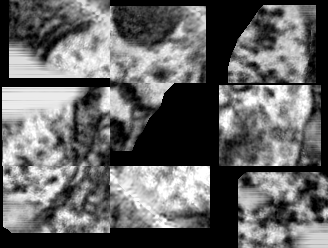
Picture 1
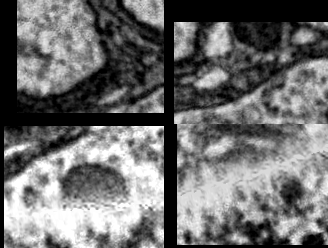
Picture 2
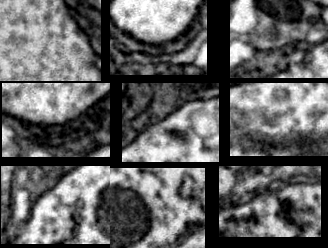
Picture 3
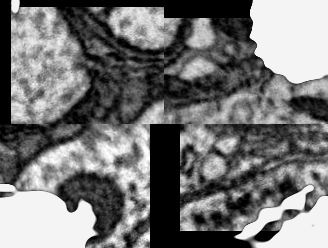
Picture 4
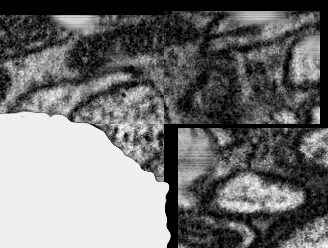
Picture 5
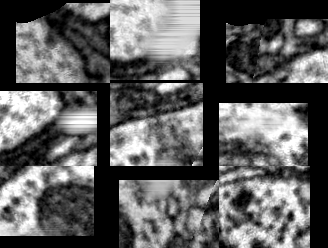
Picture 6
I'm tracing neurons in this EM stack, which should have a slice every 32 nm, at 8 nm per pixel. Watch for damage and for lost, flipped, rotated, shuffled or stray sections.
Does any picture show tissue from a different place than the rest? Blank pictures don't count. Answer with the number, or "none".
5

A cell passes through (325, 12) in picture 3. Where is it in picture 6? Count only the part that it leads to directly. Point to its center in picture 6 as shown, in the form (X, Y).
(304, 27)

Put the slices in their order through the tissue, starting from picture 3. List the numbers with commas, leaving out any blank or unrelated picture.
3, 4, 1, 6, 2

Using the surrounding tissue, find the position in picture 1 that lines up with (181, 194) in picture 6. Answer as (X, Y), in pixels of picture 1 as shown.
(246, 99)

